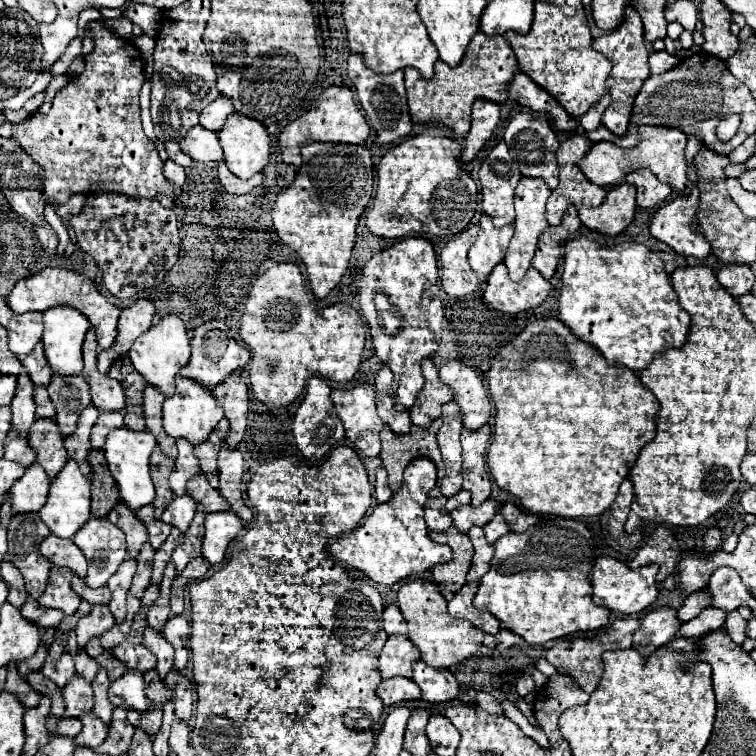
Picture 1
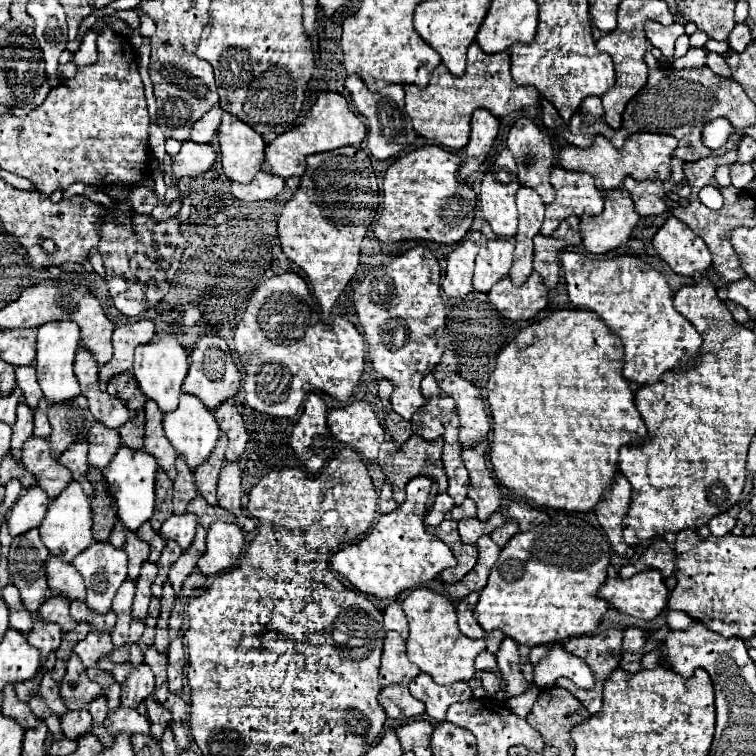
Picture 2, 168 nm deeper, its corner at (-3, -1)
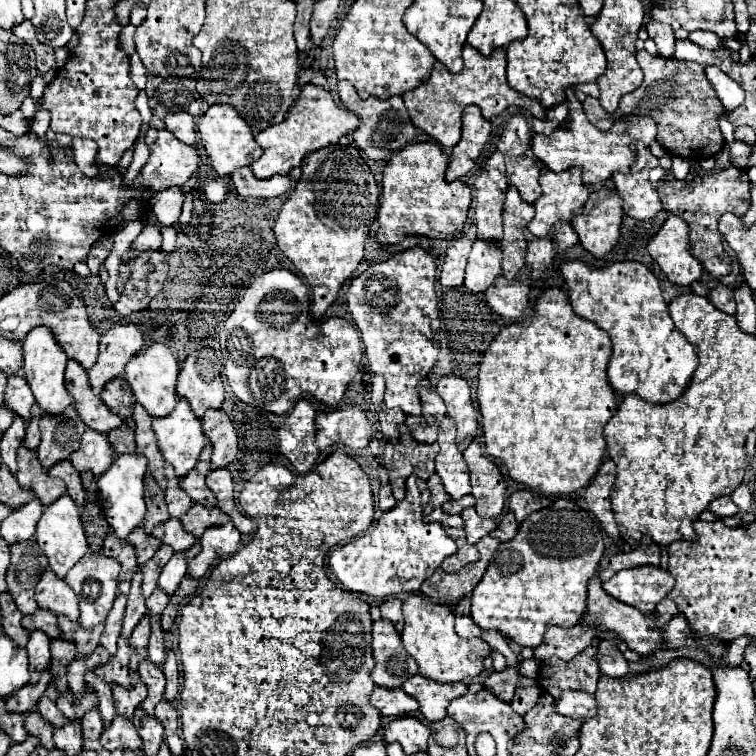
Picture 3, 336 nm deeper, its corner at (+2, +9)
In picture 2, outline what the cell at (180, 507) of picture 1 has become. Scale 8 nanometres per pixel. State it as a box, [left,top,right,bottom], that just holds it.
[159,514,197,552]

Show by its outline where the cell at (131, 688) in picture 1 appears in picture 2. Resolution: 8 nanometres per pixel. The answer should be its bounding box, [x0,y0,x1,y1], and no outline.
[105,708,149,738]

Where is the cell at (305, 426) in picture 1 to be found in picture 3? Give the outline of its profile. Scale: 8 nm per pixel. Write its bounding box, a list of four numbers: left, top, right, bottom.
[278,398,320,472]

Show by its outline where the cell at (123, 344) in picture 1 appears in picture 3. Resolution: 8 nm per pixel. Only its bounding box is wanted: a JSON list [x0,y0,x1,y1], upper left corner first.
[88,324,144,394]

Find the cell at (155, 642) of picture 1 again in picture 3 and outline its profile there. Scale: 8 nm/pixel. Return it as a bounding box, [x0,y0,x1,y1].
[138,658,166,714]

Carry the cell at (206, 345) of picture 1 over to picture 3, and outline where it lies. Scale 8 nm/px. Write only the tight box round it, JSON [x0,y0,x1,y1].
[176,348,224,418]

